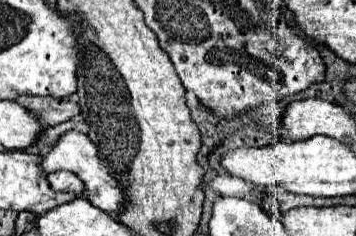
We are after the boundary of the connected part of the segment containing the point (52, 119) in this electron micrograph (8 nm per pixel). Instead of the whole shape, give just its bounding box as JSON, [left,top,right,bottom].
[17,97,79,127]

